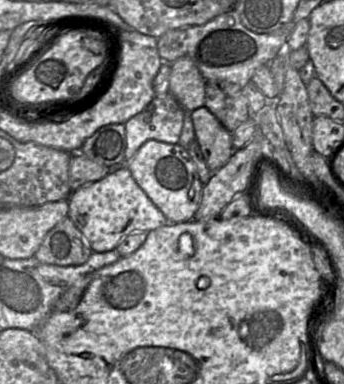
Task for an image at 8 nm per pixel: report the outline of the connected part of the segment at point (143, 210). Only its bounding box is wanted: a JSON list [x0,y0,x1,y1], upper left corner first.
[68,166,168,253]

